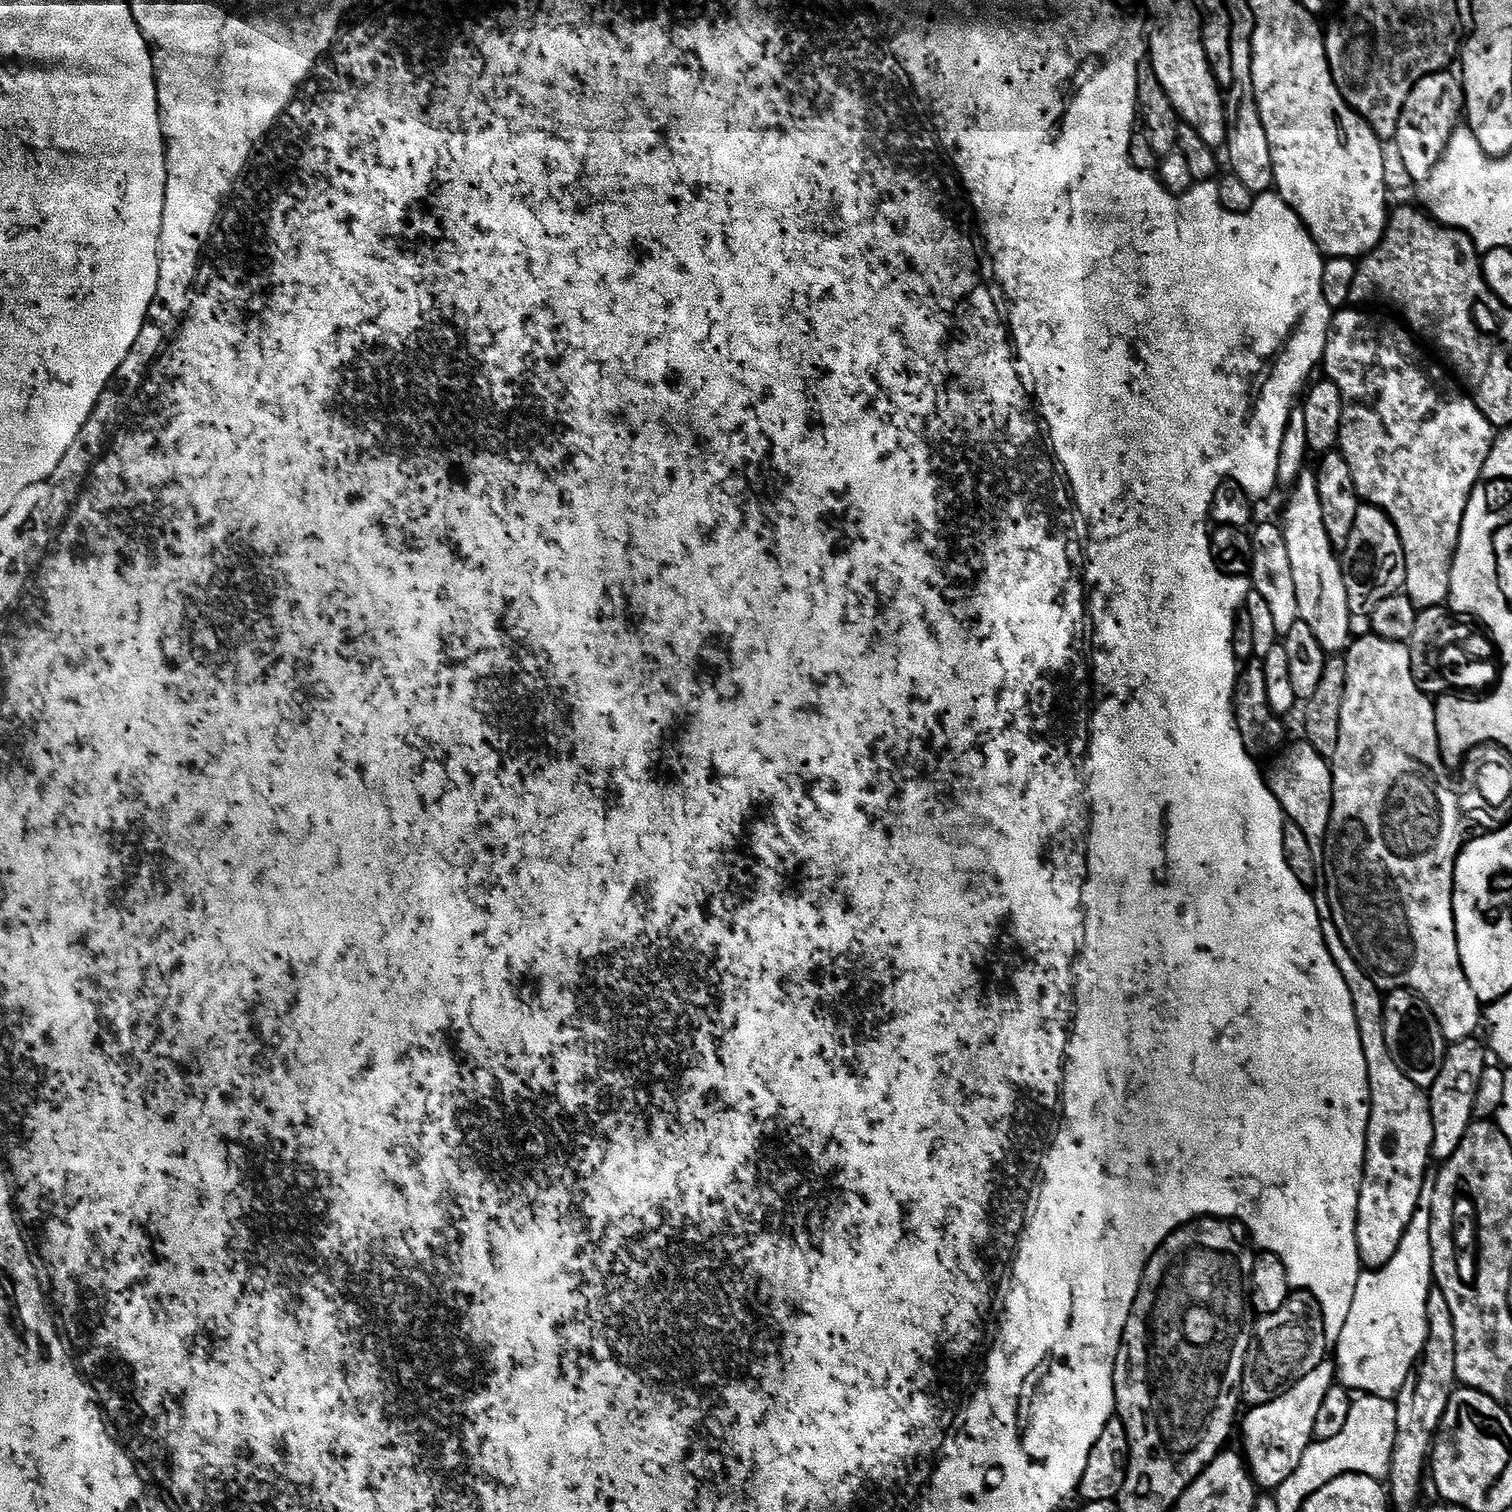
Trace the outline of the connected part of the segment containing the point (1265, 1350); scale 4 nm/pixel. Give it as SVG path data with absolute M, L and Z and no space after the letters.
M1293 1291L1286 1302L1282 1302L1282 1310L1274 1310L1274 1314L1266 1314L1255 1321L1242 1374L1241 1401L1248 1406L1274 1402L1274 1398L1290 1390L1294 1382L1306 1378L1306 1374L1321 1364L1329 1352L1330 1345L1326 1342L1324 1319L1318 1302L1309 1292Z

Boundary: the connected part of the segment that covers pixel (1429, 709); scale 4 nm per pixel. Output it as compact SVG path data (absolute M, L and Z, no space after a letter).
M1365 634L1364 637L1353 639L1348 646L1348 651L1344 656L1346 662L1346 694L1342 698L1342 727L1338 730L1338 750L1330 758L1332 766L1332 809L1330 810L1330 822L1326 830L1326 838L1324 839L1324 854L1322 857L1322 888L1327 892L1330 898L1330 910L1335 924L1338 926L1338 934L1342 934L1342 942L1346 942L1346 950L1350 950L1350 954L1354 954L1354 958L1358 962L1358 966L1362 966L1362 970L1366 970L1366 974L1376 981L1378 987L1382 990L1391 990L1394 988L1409 988L1414 994L1418 994L1426 1002L1426 1006L1430 1006L1430 1010L1434 1014L1434 1018L1438 1022L1438 1026L1442 1030L1445 1040L1451 1042L1453 1040L1470 1040L1477 1035L1476 1027L1479 1029L1482 1024L1482 1005L1480 999L1474 994L1474 989L1470 986L1470 982L1466 982L1466 974L1462 970L1462 962L1458 954L1458 938L1456 937L1456 923L1454 922L1454 901L1452 900L1451 881L1452 868L1454 867L1454 858L1456 856L1456 844L1460 844L1458 838L1458 810L1460 809L1460 797L1457 789L1452 789L1453 773L1444 765L1444 759L1440 753L1440 743L1438 742L1438 726L1436 725L1436 706L1433 697L1429 693L1424 692L1414 682L1414 674L1410 670L1410 650L1407 643L1399 644L1398 642L1390 642L1386 638L1378 638L1371 634Z

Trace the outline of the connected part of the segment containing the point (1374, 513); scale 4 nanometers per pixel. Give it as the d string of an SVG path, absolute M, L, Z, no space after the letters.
M1361 503L1354 518L1354 530L1350 530L1350 538L1346 538L1339 558L1353 617L1367 617L1382 598L1393 596L1404 587L1406 554L1402 550L1402 538L1398 538L1394 522L1373 504Z

